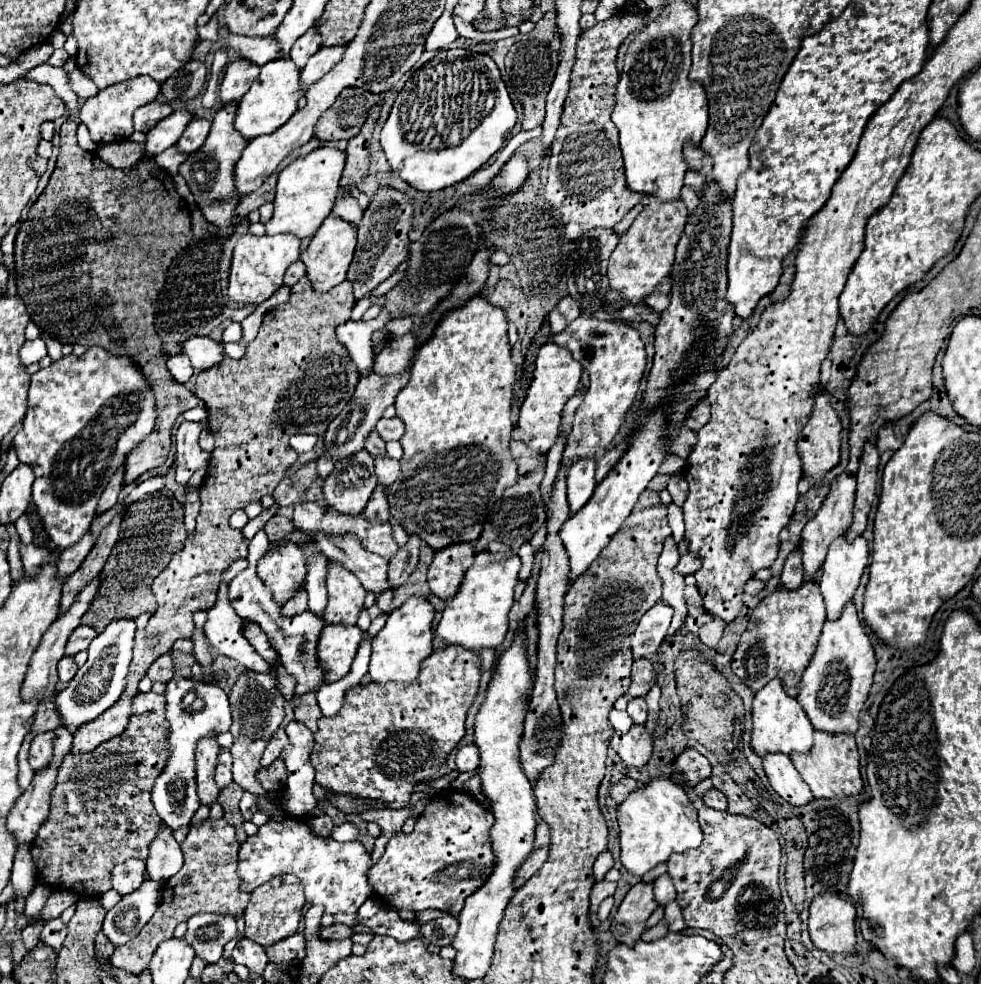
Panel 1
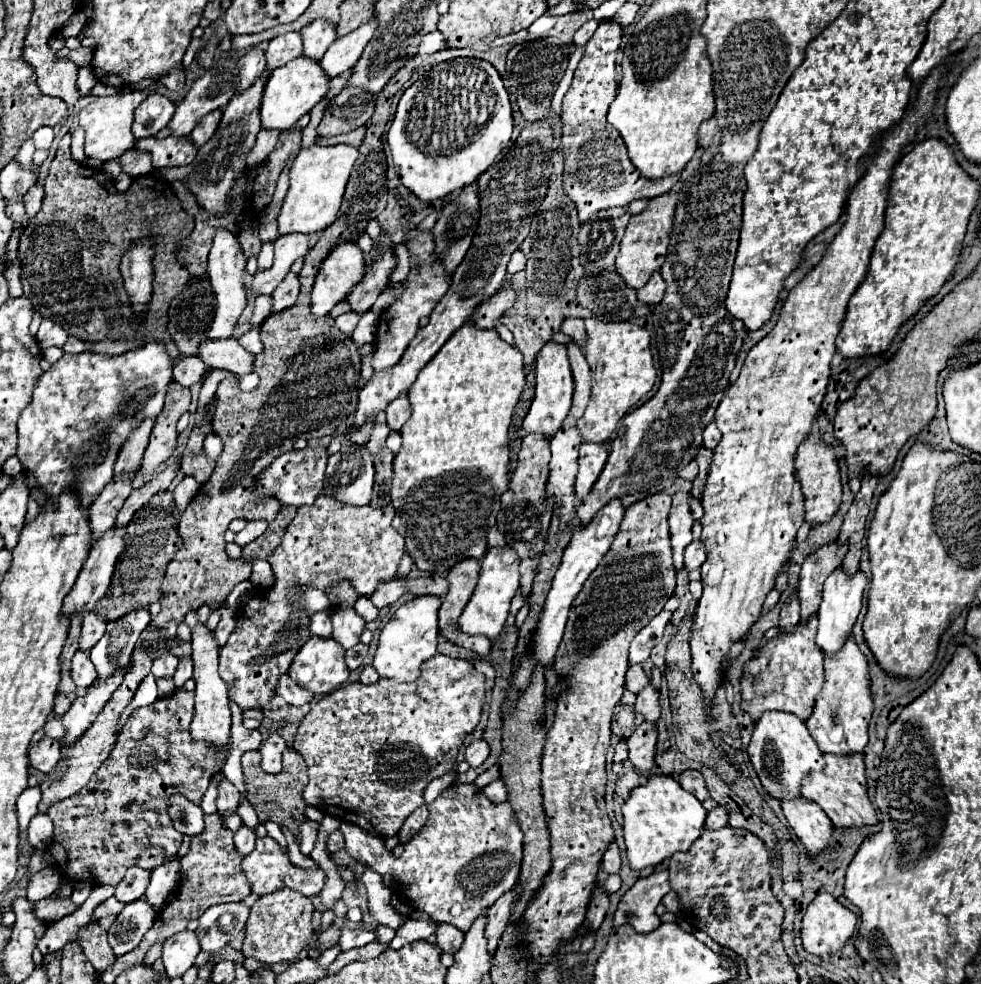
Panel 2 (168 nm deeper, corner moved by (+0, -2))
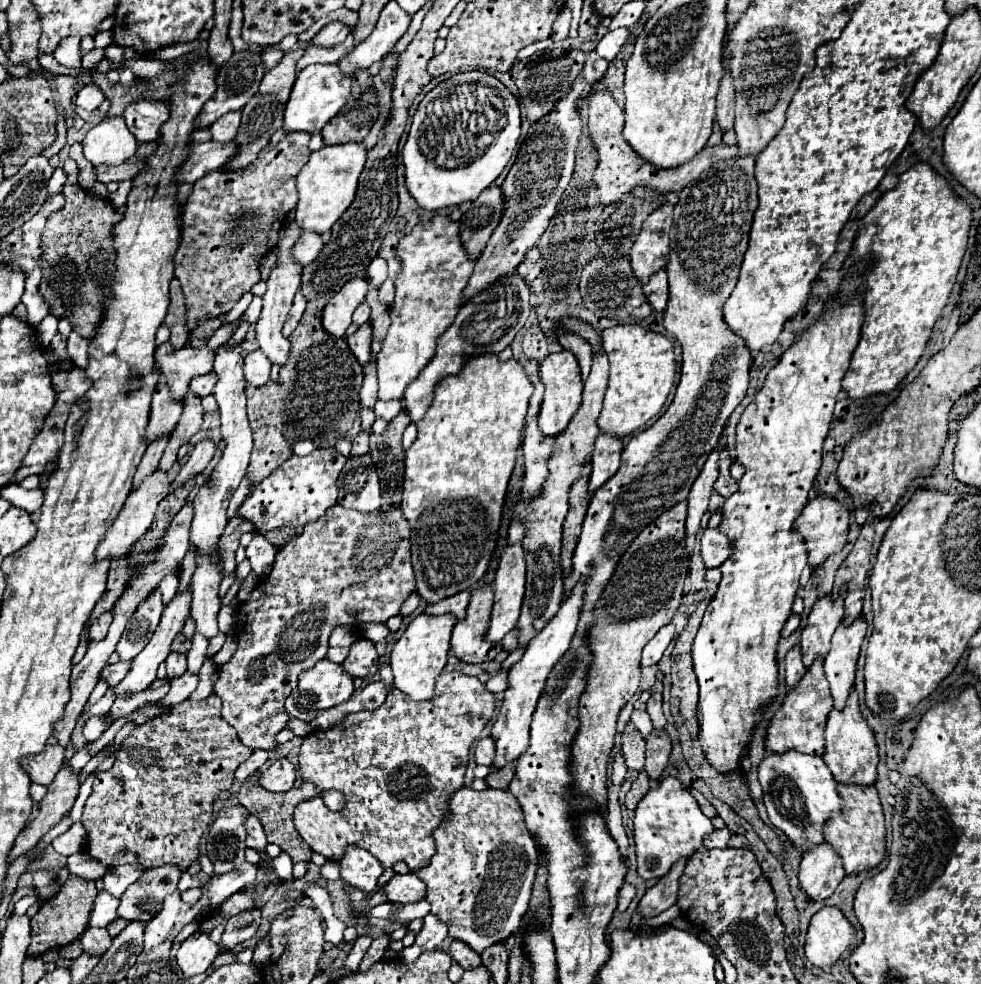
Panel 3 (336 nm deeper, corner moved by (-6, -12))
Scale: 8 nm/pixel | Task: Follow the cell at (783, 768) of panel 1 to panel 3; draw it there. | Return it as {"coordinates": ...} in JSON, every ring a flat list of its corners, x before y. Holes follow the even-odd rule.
{"coordinates":[[825,840,815,848,803,850,799,884,811,900,825,900,843,880,845,870,837,850]]}

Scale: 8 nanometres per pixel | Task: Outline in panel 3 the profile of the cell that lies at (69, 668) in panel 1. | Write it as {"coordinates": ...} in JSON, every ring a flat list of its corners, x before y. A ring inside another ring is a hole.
{"coordinates":[[117,662,117,664,109,664,99,672,99,680,105,680,107,686,115,686,115,682,119,682,123,678,123,674,127,674,127,666,129,662]]}

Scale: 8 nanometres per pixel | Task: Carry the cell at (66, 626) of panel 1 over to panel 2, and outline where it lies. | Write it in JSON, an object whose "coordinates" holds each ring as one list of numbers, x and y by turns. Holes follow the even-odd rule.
{"coordinates":[[111,528,109,532,105,532,105,536,101,536,101,540,97,540,91,550,89,550,89,556,83,564,83,570,75,582,75,586,71,588,71,592,67,594,65,598,65,604,63,604,63,610,69,614,71,612,71,618,77,616,77,614,87,614,95,608,95,604,107,594,109,590,109,584,111,584,111,576,113,576,113,570,115,570,115,564,125,548,125,536,127,536,127,528]]}

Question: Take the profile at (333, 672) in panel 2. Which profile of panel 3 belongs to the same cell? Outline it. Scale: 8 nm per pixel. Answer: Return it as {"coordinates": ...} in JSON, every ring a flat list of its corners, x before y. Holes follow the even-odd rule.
{"coordinates":[[319,660,311,670,299,674,297,690,285,700,289,716,309,722,309,712,347,702,353,694,353,680,341,664]]}

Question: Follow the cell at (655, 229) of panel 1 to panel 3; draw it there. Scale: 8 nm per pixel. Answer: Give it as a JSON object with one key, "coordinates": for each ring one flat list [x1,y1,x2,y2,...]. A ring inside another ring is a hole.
{"coordinates":[[663,204,659,206,657,210,651,212,651,216,643,222,641,226,641,232,629,252,629,262,633,266,633,274,637,278,639,284,647,284,647,280,659,272,659,270,665,270,665,264,667,264,667,258,669,258,669,230,673,226,673,204]]}

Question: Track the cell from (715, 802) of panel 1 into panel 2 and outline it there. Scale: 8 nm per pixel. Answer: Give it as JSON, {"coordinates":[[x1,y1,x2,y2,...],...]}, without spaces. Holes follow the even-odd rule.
{"coordinates":[[717,806,715,810,711,810,711,812,707,814,705,826,707,826,709,830,717,830,717,828,723,828,723,826,727,826,727,820,729,820,729,814,725,812,725,808]]}

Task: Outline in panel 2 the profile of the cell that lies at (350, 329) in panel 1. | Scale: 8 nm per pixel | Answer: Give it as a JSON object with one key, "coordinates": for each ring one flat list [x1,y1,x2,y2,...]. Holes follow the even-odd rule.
{"coordinates":[[345,312,345,314,341,314,341,316,335,320,335,324,337,324,347,336,353,334,357,322,359,322,359,314,355,314,355,312]]}

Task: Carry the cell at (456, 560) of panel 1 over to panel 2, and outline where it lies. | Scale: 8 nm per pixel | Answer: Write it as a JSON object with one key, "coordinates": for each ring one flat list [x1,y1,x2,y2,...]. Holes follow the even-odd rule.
{"coordinates":[[467,558,463,562,459,562,457,566,453,566,447,574,449,580,449,592,441,604,439,610,439,630,441,634,467,650,473,650,481,656,487,656,491,650,491,640,485,636,469,636,463,634,461,628,457,628,457,620,465,608,465,604,469,602,469,596,473,594,473,588,477,586,477,576,479,576,479,560]]}

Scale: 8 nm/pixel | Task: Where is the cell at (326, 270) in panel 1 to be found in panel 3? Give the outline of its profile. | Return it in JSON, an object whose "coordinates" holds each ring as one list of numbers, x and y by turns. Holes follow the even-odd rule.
{"coordinates":[[351,278,345,282,341,290,331,296,323,310,323,328,333,336,345,336,345,330,351,324,351,314,365,300,367,290,367,278]]}

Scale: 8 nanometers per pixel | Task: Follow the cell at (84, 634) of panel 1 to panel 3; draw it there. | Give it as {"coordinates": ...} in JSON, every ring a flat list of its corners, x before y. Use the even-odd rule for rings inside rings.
{"coordinates":[[105,612,101,614,89,629,90,638,92,641,101,641,107,636,107,630,109,630,109,624,113,620,113,614,111,612]]}

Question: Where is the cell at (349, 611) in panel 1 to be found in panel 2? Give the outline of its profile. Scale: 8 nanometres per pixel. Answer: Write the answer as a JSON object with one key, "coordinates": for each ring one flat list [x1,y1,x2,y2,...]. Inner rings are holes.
{"coordinates":[[341,606,331,614,333,622,333,640,337,640,345,650,359,644,359,638,365,630,365,620,351,608]]}

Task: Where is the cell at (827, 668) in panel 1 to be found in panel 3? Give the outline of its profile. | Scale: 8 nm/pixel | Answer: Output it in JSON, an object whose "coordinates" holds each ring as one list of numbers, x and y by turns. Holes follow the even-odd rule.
{"coordinates":[[855,688,851,690,847,704,843,710,833,708,827,718,825,726,825,754,823,754,825,764,833,772,833,778,837,782,847,782,847,784,873,784,877,778,877,744,875,744,875,734,869,728,867,720,861,714,859,708,859,696]]}

